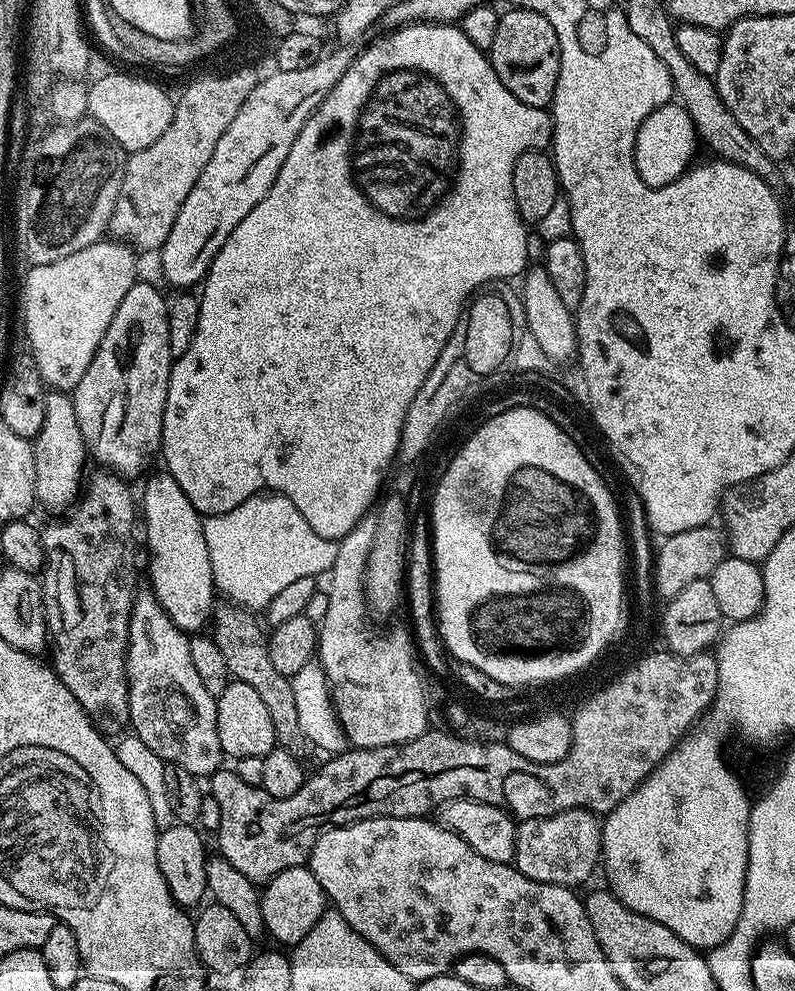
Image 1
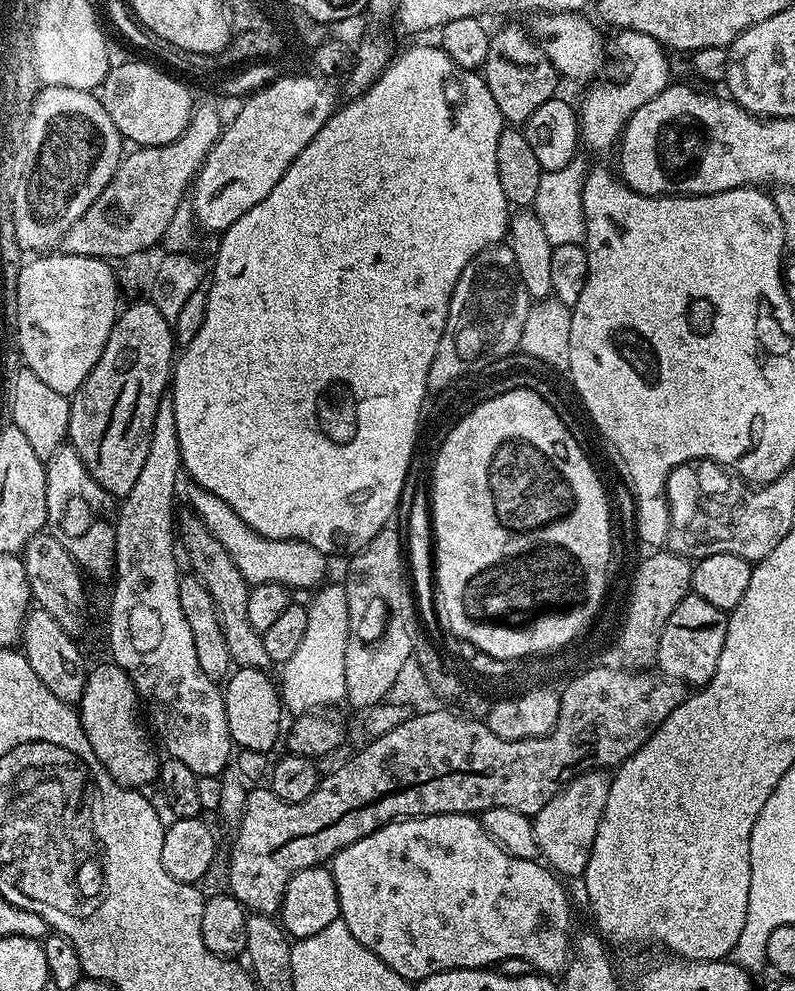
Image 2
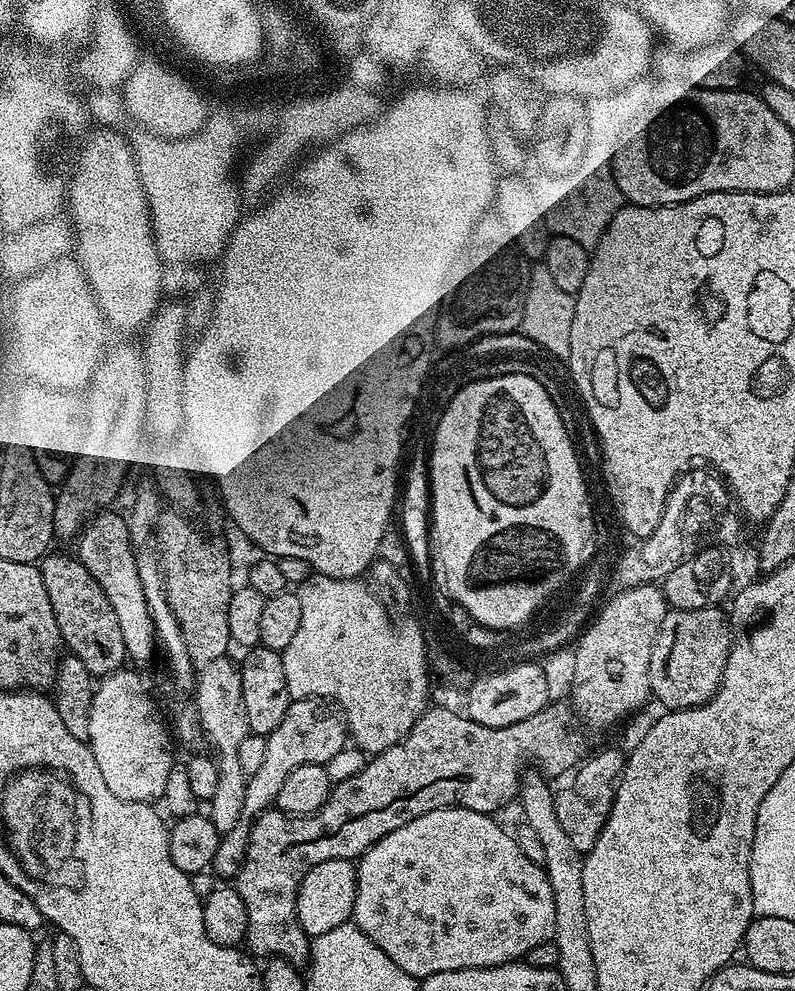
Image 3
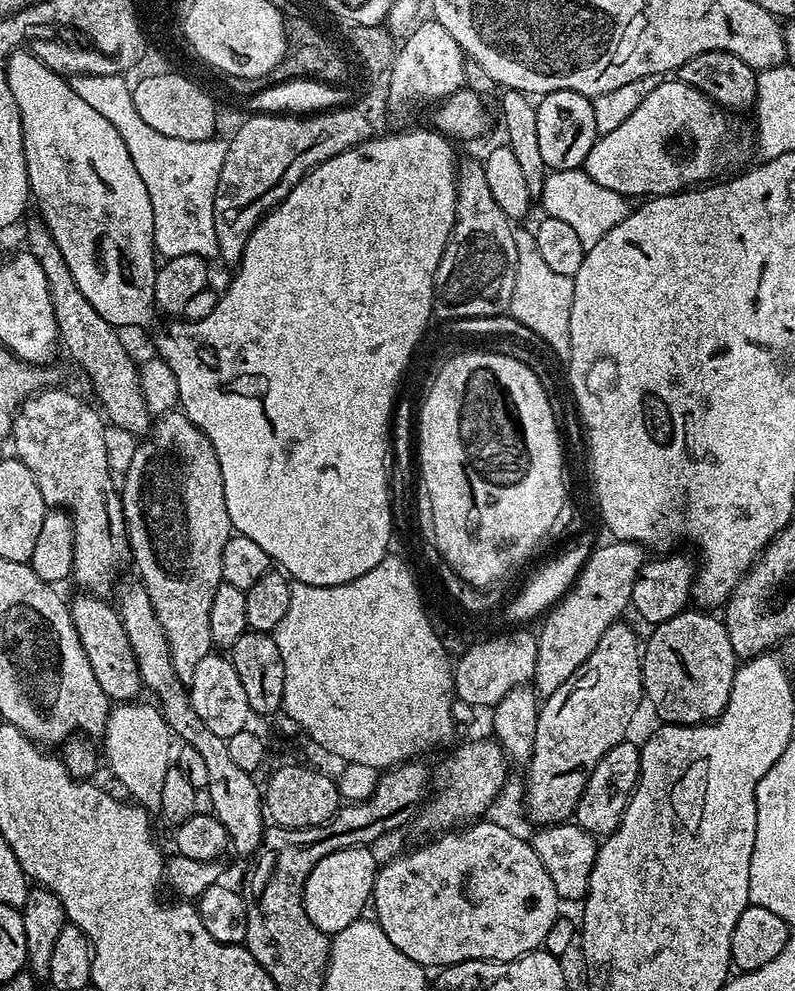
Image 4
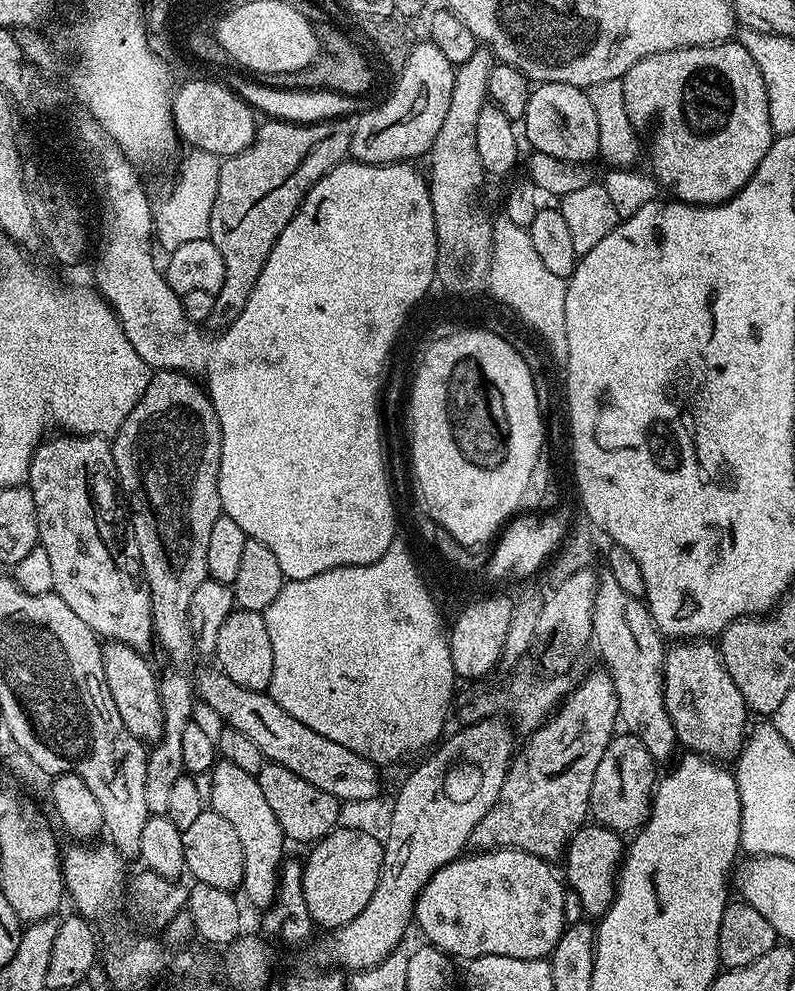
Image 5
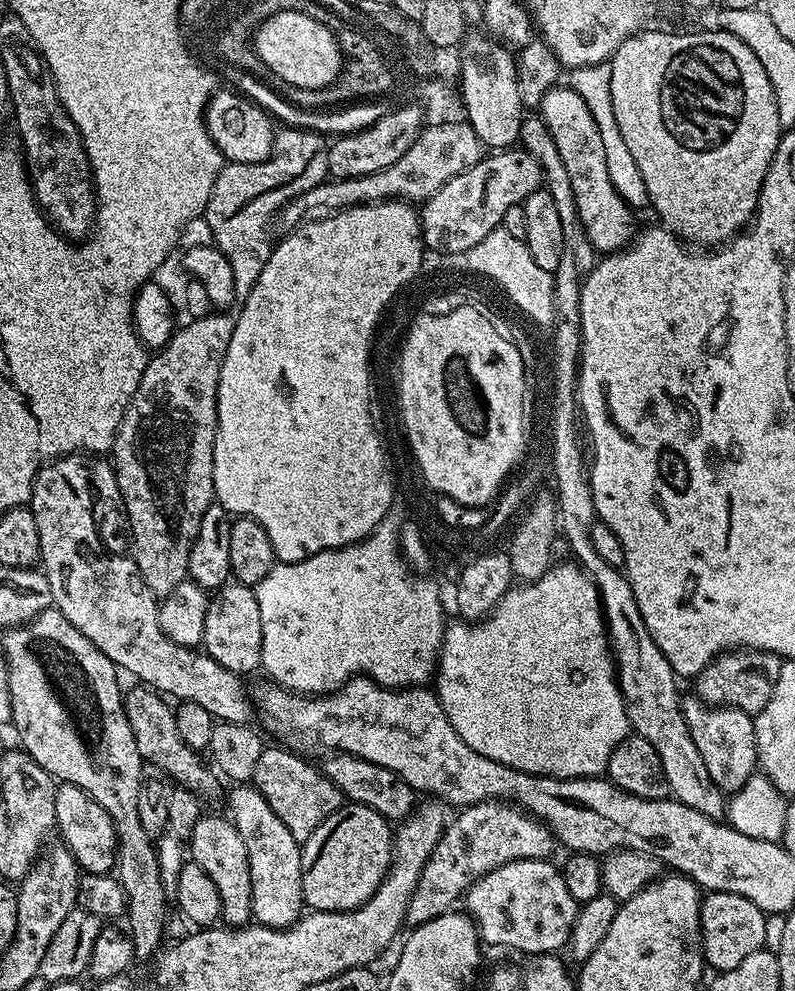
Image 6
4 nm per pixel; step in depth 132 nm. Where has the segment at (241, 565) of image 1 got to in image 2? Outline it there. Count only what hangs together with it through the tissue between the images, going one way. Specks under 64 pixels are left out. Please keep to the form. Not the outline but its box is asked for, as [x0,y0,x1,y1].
[188,483,329,590]

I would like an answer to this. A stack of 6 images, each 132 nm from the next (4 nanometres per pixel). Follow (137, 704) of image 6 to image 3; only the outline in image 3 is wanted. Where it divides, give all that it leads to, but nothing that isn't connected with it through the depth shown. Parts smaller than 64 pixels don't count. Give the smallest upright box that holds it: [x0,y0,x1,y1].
[38,552,128,678]

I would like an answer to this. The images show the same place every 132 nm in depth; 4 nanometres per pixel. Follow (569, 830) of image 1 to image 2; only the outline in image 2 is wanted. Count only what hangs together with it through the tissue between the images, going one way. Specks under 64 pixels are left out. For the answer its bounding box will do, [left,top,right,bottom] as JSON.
[533,770,609,877]

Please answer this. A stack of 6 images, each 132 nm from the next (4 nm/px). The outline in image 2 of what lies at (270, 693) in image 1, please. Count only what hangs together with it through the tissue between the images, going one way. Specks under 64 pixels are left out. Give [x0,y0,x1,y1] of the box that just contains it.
[177,510,272,669]

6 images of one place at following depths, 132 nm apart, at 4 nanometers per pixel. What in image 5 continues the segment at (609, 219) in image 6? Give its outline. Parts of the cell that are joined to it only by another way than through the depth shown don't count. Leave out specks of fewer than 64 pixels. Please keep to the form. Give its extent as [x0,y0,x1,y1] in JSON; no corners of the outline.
[534,82,599,164]

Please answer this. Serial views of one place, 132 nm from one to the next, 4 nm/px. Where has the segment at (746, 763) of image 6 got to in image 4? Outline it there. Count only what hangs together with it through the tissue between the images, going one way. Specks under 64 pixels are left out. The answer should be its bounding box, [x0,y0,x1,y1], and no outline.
[642,610,738,724]

